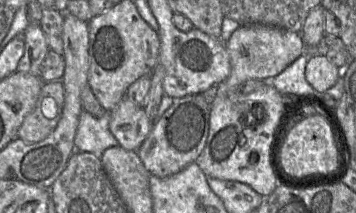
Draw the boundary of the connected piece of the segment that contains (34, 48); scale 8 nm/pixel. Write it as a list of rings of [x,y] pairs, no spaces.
[[[30,23],[24,31],[24,53],[17,71],[40,76],[41,65],[50,48],[40,24]]]

